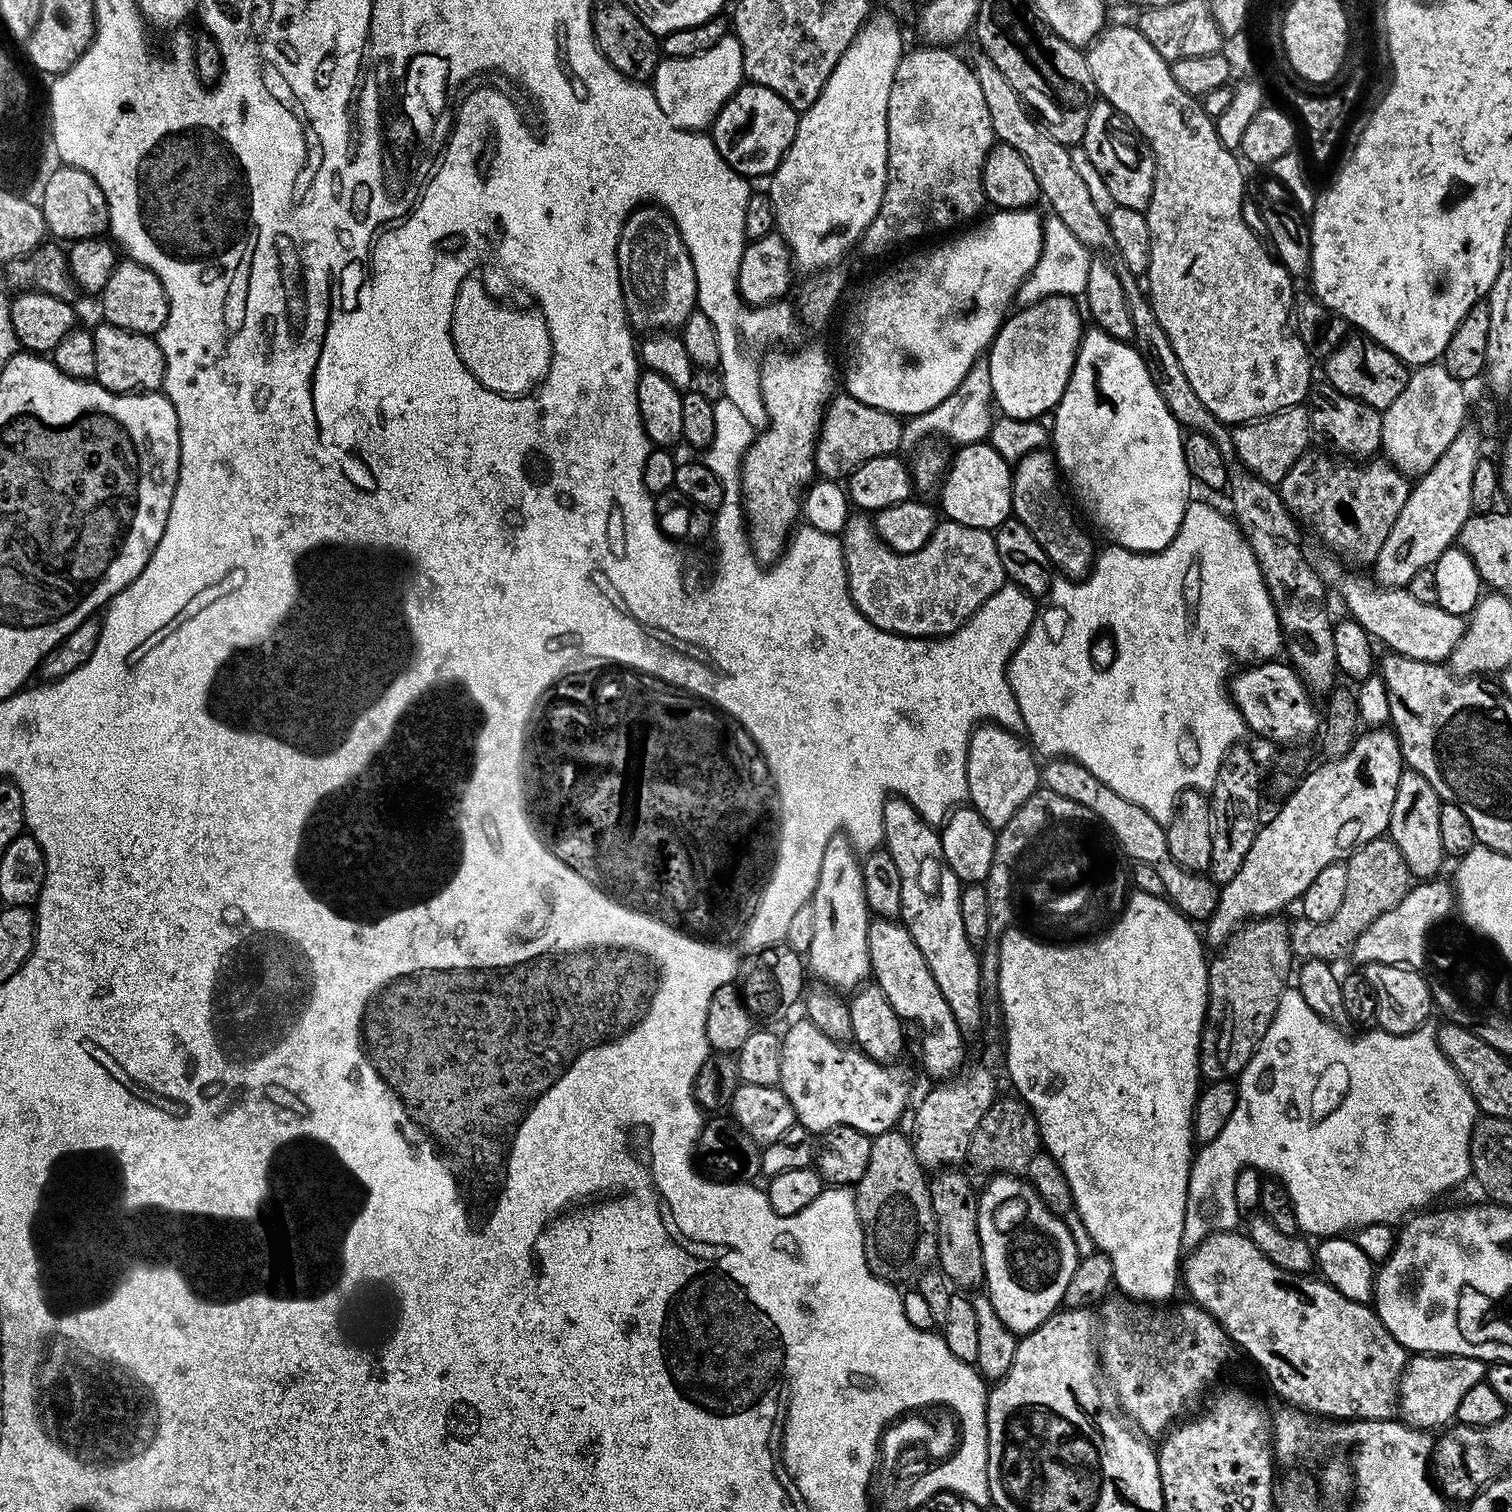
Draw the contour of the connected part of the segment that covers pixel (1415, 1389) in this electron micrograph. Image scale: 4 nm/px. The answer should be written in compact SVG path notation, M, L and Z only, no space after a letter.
M1413 1355L1400 1375L1399 1419L1410 1428L1443 1429L1456 1420L1458 1406L1470 1388L1485 1383L1485 1380L1486 1364L1478 1358Z

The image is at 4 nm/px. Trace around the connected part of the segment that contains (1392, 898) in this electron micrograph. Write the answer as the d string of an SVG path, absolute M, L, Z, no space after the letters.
M1381 838L1366 842L1357 852L1352 853L1350 857L1350 879L1346 886L1346 898L1342 901L1342 906L1339 908L1338 914L1334 914L1334 918L1330 918L1326 922L1314 922L1313 920L1300 918L1297 919L1297 924L1293 923L1291 925L1290 935L1292 938L1293 957L1299 958L1301 961L1327 960L1329 962L1336 962L1336 959L1343 952L1344 955L1351 953L1352 947L1356 945L1357 938L1378 917L1390 910L1394 910L1396 906L1402 903L1405 894L1407 894L1409 888L1413 887L1413 884L1414 877L1409 872L1407 864L1398 850L1398 846L1391 838Z

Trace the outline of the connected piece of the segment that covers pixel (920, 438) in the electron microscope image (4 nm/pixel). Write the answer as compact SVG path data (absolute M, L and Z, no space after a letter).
M983 356L976 360L970 377L958 386L954 394L940 402L936 408L931 408L921 415L909 417L901 425L903 432L900 448L903 451L910 449L913 451L929 441L926 439L932 436L946 438L958 446L983 443L989 437L994 423L992 401L990 366L987 357Z

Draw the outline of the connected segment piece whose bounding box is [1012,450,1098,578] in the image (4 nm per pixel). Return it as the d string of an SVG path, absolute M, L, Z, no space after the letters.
M1051 451L1030 452L1015 462L1012 470L1012 516L1022 522L1030 534L1034 534L1034 542L1046 550L1048 560L1057 573L1068 578L1083 578L1092 571L1098 548L1092 545L1091 538L1072 517L1063 491L1062 476Z

